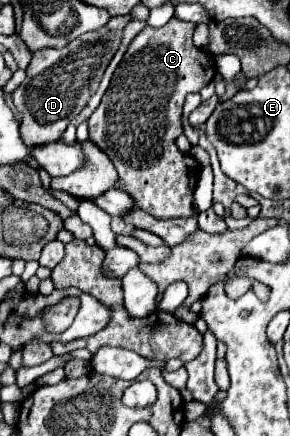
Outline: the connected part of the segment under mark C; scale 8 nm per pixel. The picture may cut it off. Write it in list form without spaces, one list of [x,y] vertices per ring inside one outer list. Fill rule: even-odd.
[[[172,17],[164,27],[154,29],[146,27],[136,35],[136,39],[130,43],[122,63],[118,65],[112,83],[102,97],[102,103],[88,119],[88,131],[92,143],[96,143],[114,163],[120,179],[120,189],[128,191],[136,199],[136,205],[150,213],[156,219],[168,219],[168,217],[190,217],[196,215],[192,207],[192,195],[196,189],[200,165],[194,157],[182,155],[178,151],[176,137],[182,133],[182,105],[184,97],[188,93],[200,91],[204,85],[208,85],[216,75],[216,63],[212,55],[206,55],[204,51],[196,49],[192,43],[192,33],[196,25],[190,21],[180,21]]]

